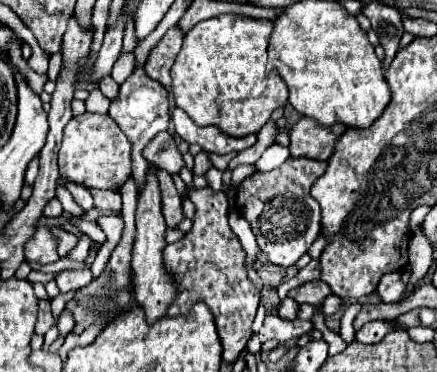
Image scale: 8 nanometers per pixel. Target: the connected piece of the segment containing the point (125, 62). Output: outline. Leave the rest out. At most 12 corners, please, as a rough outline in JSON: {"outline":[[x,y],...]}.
{"outline":[[121,53],[110,75],[120,85],[132,74],[133,53]]}

